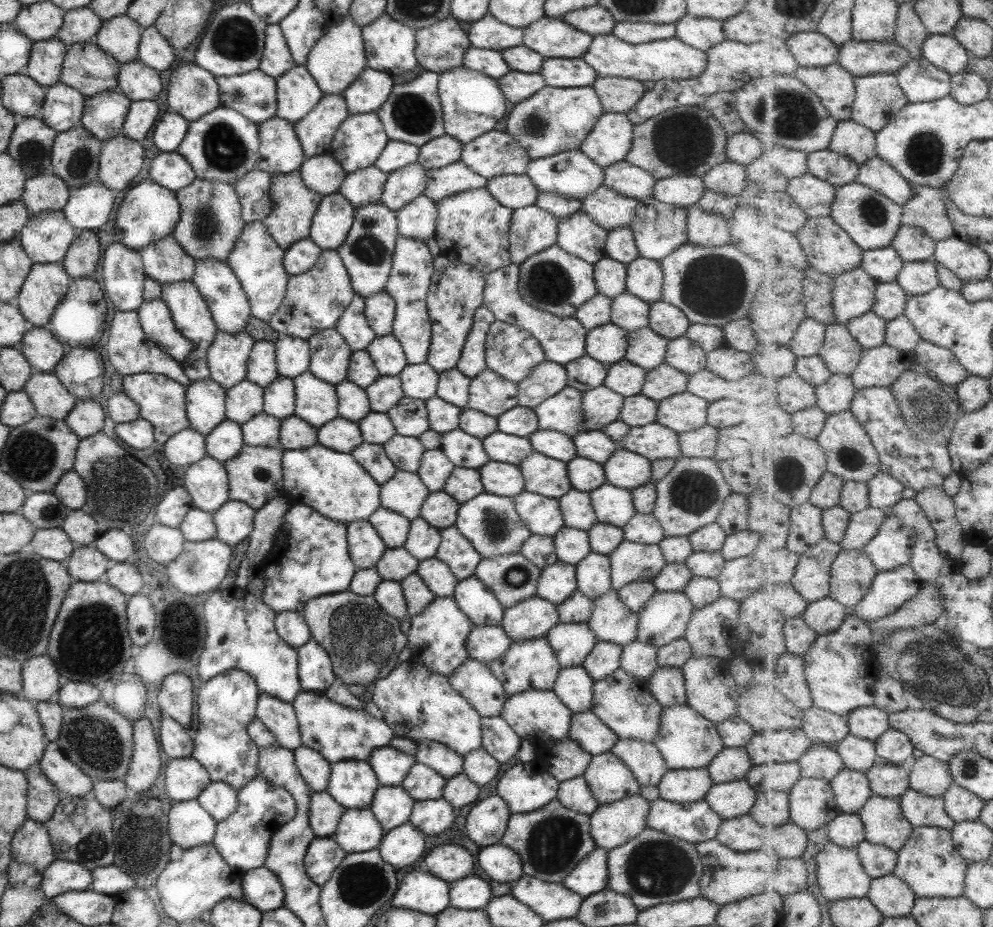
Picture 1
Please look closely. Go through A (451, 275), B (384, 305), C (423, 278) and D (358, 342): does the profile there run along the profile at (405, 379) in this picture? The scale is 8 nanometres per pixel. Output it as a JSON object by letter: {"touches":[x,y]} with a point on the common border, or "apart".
{"A":{"touches":[431,367]},"B":"apart","C":{"touches":[416,363]},"D":"apart"}

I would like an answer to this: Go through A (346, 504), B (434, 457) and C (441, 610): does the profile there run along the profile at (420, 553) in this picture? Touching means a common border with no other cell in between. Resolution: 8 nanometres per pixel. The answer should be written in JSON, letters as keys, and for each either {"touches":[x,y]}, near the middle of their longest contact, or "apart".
{"A":"apart","B":"apart","C":"apart"}

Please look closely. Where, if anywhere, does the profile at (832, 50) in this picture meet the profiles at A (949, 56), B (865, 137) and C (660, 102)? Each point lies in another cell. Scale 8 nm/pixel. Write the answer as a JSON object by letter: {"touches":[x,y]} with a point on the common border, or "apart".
{"A":"apart","B":"apart","C":{"touches":[791,51]}}

